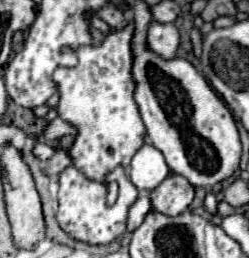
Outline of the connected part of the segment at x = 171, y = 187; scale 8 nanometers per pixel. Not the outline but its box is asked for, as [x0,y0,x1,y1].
[150,174,196,216]

